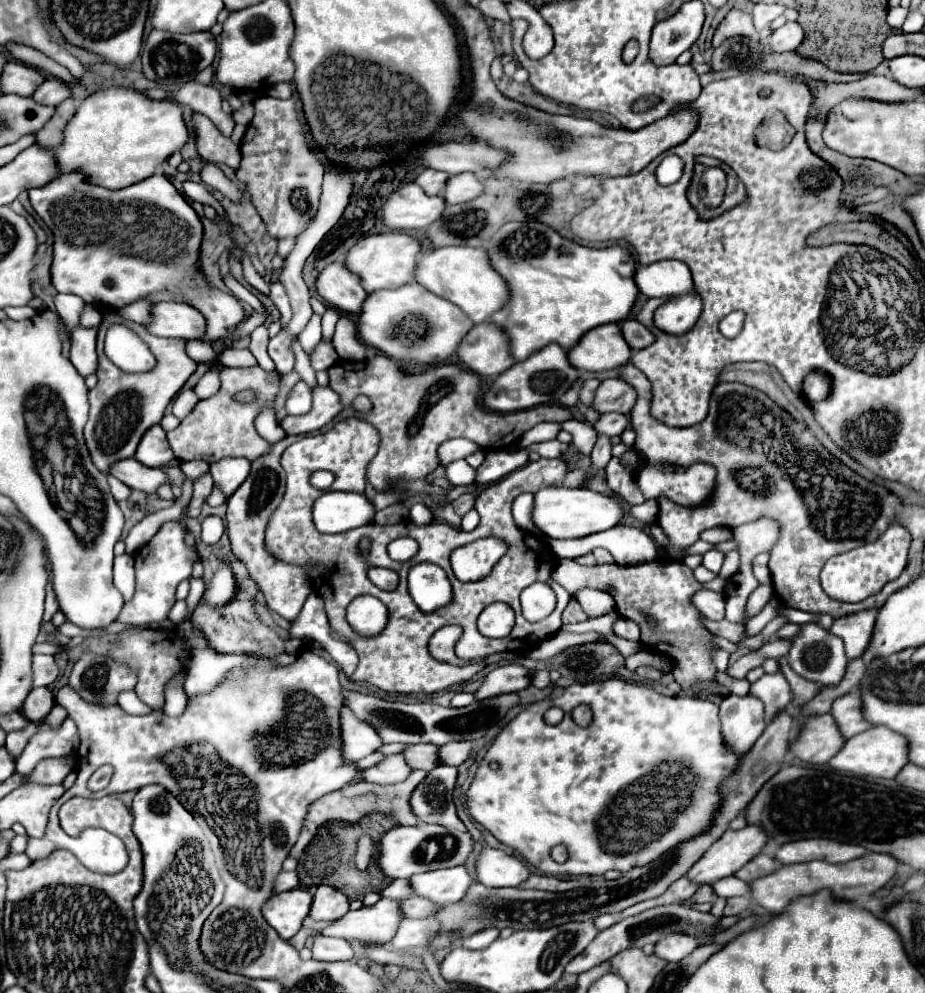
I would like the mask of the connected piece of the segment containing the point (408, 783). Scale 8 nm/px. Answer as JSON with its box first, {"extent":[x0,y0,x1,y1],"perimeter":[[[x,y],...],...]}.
{"extent":[289,771,427,857],"perimeter":[[[411,771],[411,775],[401,781],[401,783],[395,783],[395,785],[377,785],[377,783],[369,783],[369,781],[353,781],[349,783],[347,787],[339,789],[339,791],[333,791],[333,793],[327,793],[323,795],[321,799],[313,801],[309,805],[309,811],[307,811],[307,817],[303,821],[303,829],[301,829],[301,835],[297,839],[297,843],[293,845],[289,857],[299,857],[301,851],[309,845],[309,841],[315,837],[317,829],[325,823],[331,823],[331,821],[345,821],[345,823],[357,823],[361,817],[365,815],[371,815],[371,813],[381,813],[381,815],[389,815],[397,825],[415,825],[417,823],[417,817],[411,813],[411,807],[409,807],[409,795],[413,793],[413,787],[417,787],[417,783],[421,783],[421,779],[425,777],[427,773],[425,771]]]}

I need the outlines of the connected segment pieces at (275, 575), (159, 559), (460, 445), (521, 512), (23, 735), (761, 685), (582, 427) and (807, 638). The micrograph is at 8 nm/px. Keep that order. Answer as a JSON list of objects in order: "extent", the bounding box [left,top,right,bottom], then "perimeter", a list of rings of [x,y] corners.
[{"extent":[227,437,313,621],"perimeter":[[[285,437],[283,441],[271,445],[269,453],[263,457],[257,457],[251,463],[251,473],[249,477],[243,481],[243,485],[227,499],[227,533],[231,539],[231,547],[233,553],[247,565],[251,577],[259,583],[267,607],[277,611],[281,617],[295,621],[295,617],[299,615],[305,599],[309,597],[309,593],[313,593],[311,587],[311,571],[313,571],[313,563],[307,563],[305,567],[285,567],[285,563],[281,563],[279,559],[275,559],[269,549],[265,547],[265,526],[269,521],[269,515],[280,503],[285,491],[285,471],[279,465],[279,457],[281,453],[295,441],[297,437]]]},{"extent":[117,521,193,625],"perimeter":[[[167,521],[161,525],[157,535],[135,553],[135,595],[127,601],[117,617],[117,621],[125,625],[151,625],[161,623],[167,619],[171,607],[175,605],[175,589],[183,579],[191,577],[193,557],[189,559],[191,551],[185,545],[185,533],[177,521]]]},{"extent":[439,439,487,465],"perimeter":[[[449,439],[445,443],[441,443],[439,447],[439,459],[441,459],[441,465],[449,465],[451,461],[457,461],[457,459],[465,459],[467,455],[473,455],[477,451],[483,451],[487,453],[485,449],[481,449],[477,443],[469,441],[469,439]]]},{"extent":[513,493,537,533],"perimeter":[[[521,493],[521,495],[513,501],[513,519],[515,519],[515,523],[517,523],[523,531],[537,533],[537,529],[533,527],[531,519],[529,519],[531,509],[533,509],[533,495],[531,495],[531,493]]]},{"extent":[5,723,37,757],"perimeter":[[[29,723],[27,727],[23,727],[19,731],[9,731],[7,733],[5,747],[9,749],[9,753],[13,753],[13,757],[19,757],[21,755],[21,751],[27,745],[27,741],[33,737],[33,731],[37,731],[37,725],[35,723]]]},{"extent":[749,673,791,723],"perimeter":[[[765,673],[759,681],[751,683],[749,695],[763,701],[765,723],[771,723],[773,717],[777,717],[777,713],[781,713],[785,709],[785,705],[789,705],[791,687],[789,687],[787,679],[783,677],[783,673],[773,673],[773,675]]]},{"extent":[561,419,597,457],"perimeter":[[[569,419],[569,421],[563,421],[561,423],[561,429],[569,431],[573,435],[573,445],[577,449],[583,449],[579,451],[583,457],[589,457],[591,451],[593,451],[593,445],[597,441],[597,435],[593,431],[593,427],[589,427],[587,421],[575,421],[575,419]]]},{"extent":[787,623,847,687],"perimeter":[[[805,623],[801,627],[801,633],[793,639],[793,647],[787,655],[787,663],[789,667],[809,679],[809,681],[817,681],[821,683],[821,687],[827,687],[827,685],[837,685],[845,673],[845,667],[847,667],[847,657],[845,657],[845,649],[843,649],[843,643],[841,639],[829,635],[825,629],[821,629],[819,625],[815,623]]]}]

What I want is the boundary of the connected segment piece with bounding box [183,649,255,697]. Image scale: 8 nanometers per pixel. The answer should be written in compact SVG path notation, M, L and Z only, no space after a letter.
M209 649L207 651L195 651L183 689L189 697L207 695L225 681L227 673L231 669L235 669L237 665L243 665L251 659L255 659L255 657L245 655L245 653L221 655L221 653L209 651Z

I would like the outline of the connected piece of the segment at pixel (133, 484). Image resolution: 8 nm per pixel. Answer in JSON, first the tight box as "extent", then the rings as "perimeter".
{"extent":[111,459,173,493],"perimeter":[[[123,459],[121,463],[115,463],[111,475],[115,475],[119,481],[129,485],[131,489],[137,489],[143,493],[157,493],[157,489],[165,483],[173,485],[171,477],[163,469],[145,467],[137,463],[137,459]]]}

